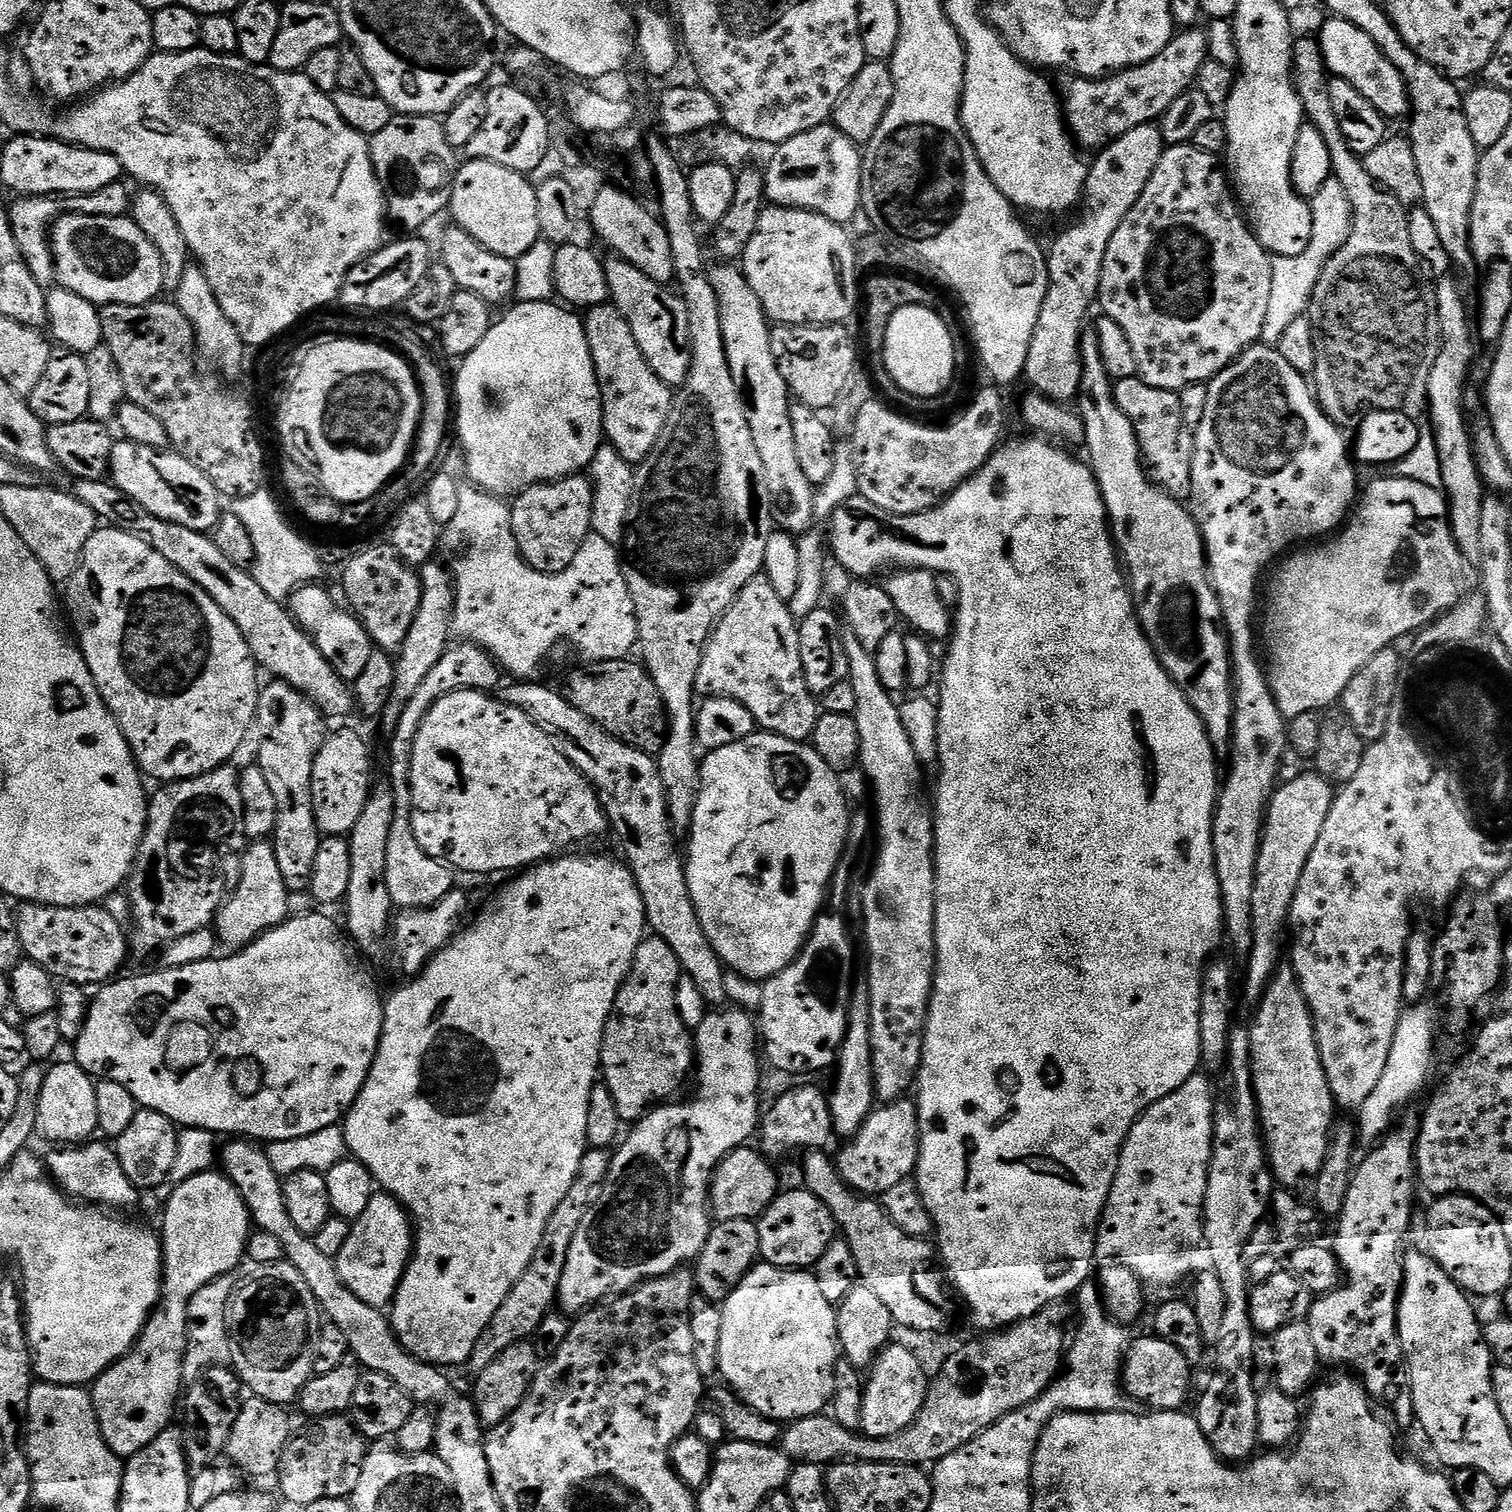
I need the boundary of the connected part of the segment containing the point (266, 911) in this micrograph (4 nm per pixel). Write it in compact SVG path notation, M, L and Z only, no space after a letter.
M249 843L243 849L242 855L244 861L240 864L240 881L221 904L214 921L214 929L220 935L221 942L229 944L229 949L232 950L244 948L263 932L277 928L290 916L288 887L282 882L282 874L278 874L278 858L274 858L271 843Z

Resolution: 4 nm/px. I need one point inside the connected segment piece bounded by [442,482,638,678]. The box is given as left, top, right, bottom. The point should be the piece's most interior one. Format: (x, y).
(519, 615)

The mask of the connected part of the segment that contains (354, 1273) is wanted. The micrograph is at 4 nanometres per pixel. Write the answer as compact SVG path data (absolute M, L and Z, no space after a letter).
M377 1190L370 1198L370 1206L352 1221L350 1238L336 1257L336 1269L342 1282L362 1302L381 1310L387 1309L396 1297L396 1291L404 1271L408 1269L408 1259L412 1256L414 1225L408 1211L383 1190Z

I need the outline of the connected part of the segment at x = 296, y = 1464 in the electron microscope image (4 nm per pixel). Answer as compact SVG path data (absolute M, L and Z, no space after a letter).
M347 1415L317 1416L307 1421L304 1429L288 1437L288 1445L282 1450L282 1458L278 1469L280 1476L279 1495L290 1502L308 1505L318 1502L318 1498L348 1498L351 1497L354 1486L358 1486L358 1478L362 1475L362 1462L366 1462L370 1444L364 1435L356 1429Z

